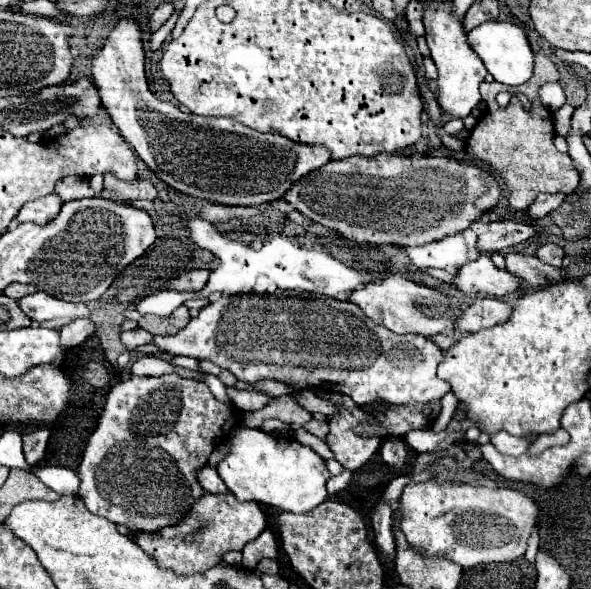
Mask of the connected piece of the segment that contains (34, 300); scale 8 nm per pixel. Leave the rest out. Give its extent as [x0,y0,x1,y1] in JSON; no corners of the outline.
[18,292,90,322]

